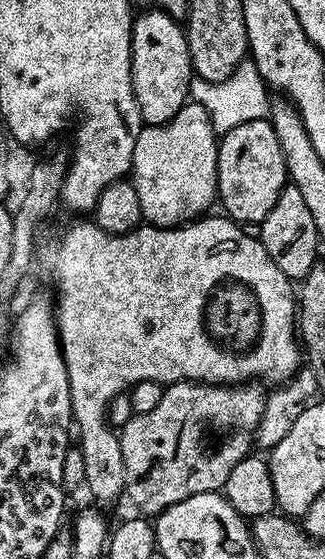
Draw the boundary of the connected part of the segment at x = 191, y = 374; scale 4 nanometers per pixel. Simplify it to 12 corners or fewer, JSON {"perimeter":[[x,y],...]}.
{"perimeter":[[226,216],[47,250],[107,508],[103,431],[138,382],[282,384],[293,282]]}

